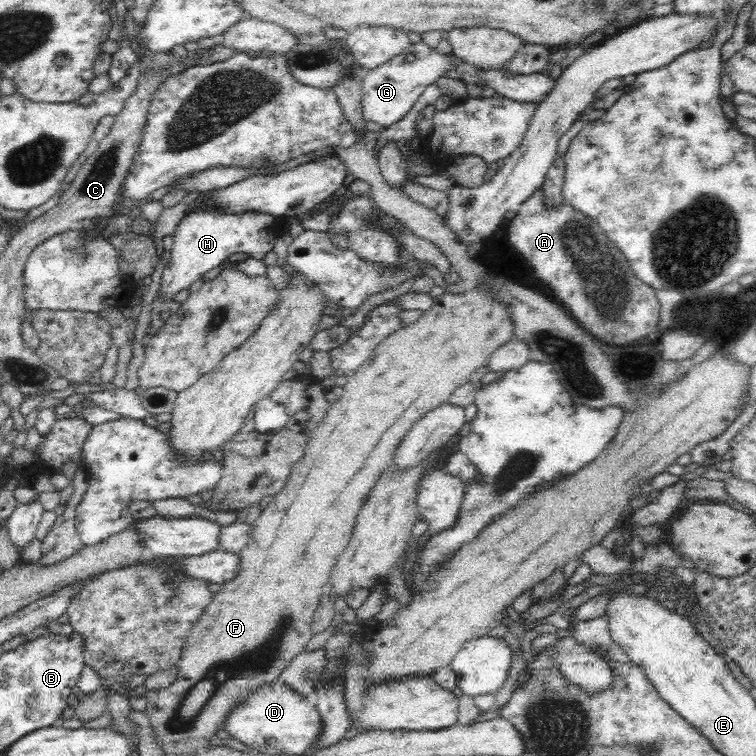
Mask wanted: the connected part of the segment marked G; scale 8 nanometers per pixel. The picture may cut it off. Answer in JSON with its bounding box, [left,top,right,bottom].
[362,41,462,130]

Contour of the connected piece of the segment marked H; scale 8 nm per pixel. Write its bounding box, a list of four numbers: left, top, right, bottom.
[156,210,285,300]

